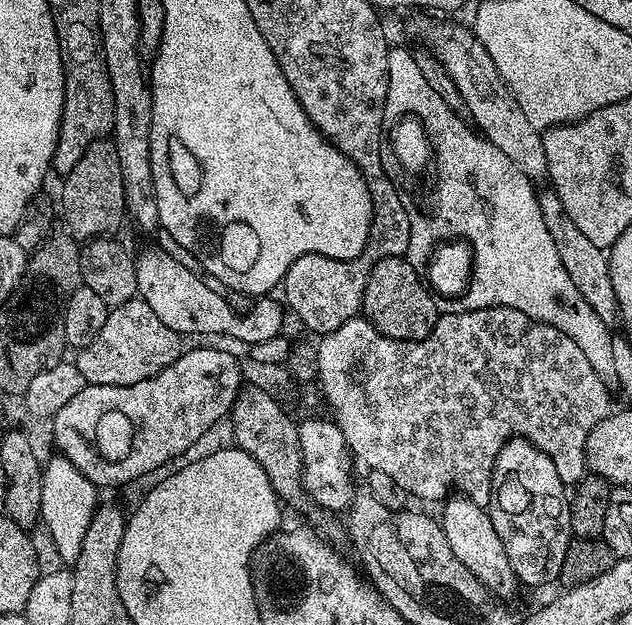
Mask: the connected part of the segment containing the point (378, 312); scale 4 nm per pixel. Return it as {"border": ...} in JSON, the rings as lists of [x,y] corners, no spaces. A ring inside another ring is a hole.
{"border":[[[406,257],[382,258],[369,272],[361,314],[386,338],[421,342],[433,332],[440,313],[440,307],[432,291],[425,285],[420,271],[414,270]]]}

